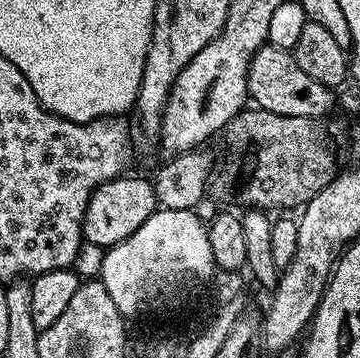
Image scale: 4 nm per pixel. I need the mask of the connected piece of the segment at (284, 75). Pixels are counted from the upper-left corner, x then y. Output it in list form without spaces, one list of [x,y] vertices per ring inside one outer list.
[[[269,43],[262,45],[260,51],[252,59],[248,67],[248,97],[257,108],[264,111],[272,111],[276,115],[288,115],[289,117],[312,117],[322,119],[322,116],[334,105],[335,90],[324,83],[316,83],[310,75],[304,75],[296,63],[293,52],[289,49],[281,49],[279,45]]]

